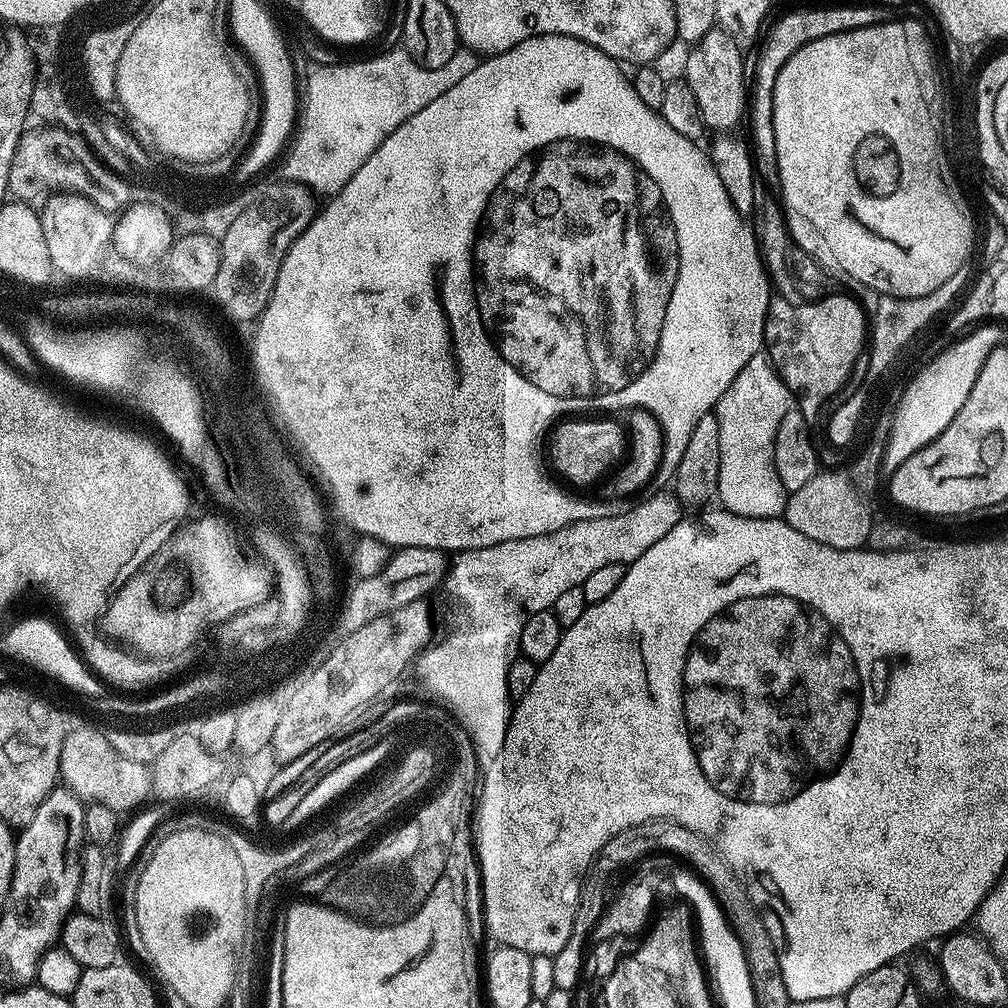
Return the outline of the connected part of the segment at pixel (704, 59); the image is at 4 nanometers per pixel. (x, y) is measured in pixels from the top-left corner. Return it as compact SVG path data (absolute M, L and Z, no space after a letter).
M713 28L689 51L684 79L689 84L702 110L709 129L732 130L746 112L747 87L744 88L743 52L735 39L722 28Z

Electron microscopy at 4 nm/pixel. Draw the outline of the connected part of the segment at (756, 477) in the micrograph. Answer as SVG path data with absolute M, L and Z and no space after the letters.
M764 350L756 352L754 358L750 358L750 362L746 362L746 366L742 366L742 370L738 370L738 374L734 378L734 382L730 382L730 386L726 390L726 394L722 394L722 398L714 409L718 424L719 449L721 451L720 458L720 483L718 491L718 500L724 504L723 511L733 512L736 516L745 516L751 520L771 520L773 518L783 517L784 508L788 504L790 493L782 486L782 478L778 478L778 470L774 466L774 438L778 434L778 422L782 422L782 417L788 412L790 407L790 393L788 387L783 384L783 380L777 372L775 366L771 363L768 353Z

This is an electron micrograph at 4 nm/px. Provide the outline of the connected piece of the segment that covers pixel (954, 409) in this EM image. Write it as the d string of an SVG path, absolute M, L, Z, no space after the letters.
M988 326L977 327L949 343L948 347L937 351L932 356L932 367L909 388L905 405L901 407L900 416L897 417L896 433L888 453L887 469L890 474L896 472L898 466L902 466L906 458L910 458L910 454L922 450L922 446L938 438L938 434L942 434L942 430L950 426L954 414L962 410L962 402L966 402L986 358L1002 344L998 329L984 327Z

